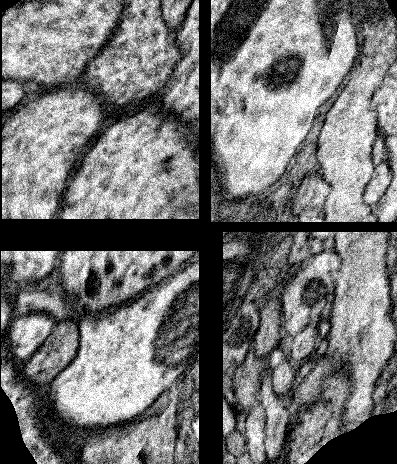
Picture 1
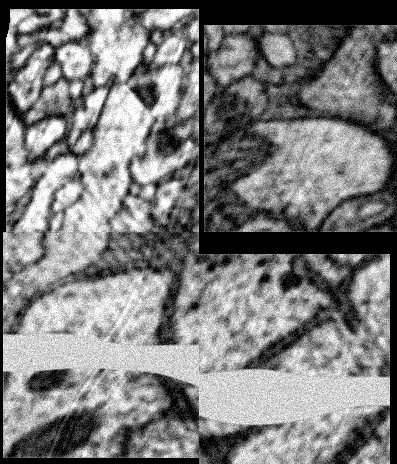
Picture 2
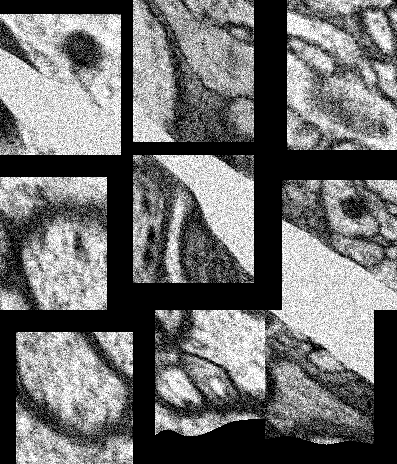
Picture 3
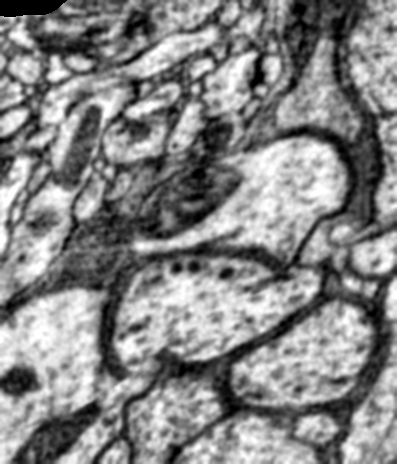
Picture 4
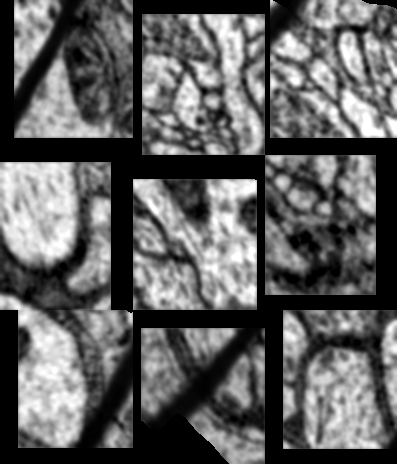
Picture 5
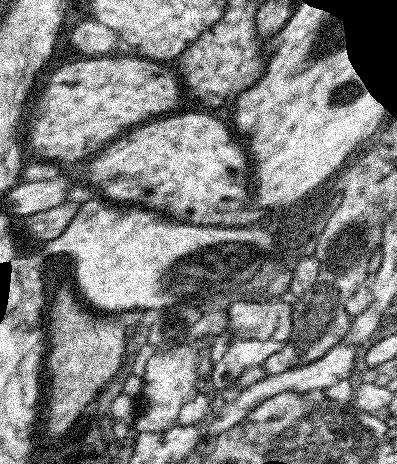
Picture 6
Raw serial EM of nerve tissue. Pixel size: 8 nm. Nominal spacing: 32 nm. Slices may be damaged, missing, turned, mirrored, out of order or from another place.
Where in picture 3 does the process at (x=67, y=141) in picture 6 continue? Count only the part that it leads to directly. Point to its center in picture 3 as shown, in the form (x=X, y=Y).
(x=54, y=360)

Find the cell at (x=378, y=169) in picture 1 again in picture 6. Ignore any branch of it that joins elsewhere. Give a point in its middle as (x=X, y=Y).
(x=358, y=303)

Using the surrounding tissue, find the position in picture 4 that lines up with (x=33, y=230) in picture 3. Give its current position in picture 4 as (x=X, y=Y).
(x=174, y=351)

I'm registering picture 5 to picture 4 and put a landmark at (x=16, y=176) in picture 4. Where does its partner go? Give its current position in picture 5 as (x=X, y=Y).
(x=291, y=51)

